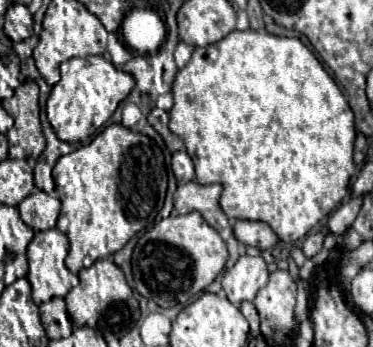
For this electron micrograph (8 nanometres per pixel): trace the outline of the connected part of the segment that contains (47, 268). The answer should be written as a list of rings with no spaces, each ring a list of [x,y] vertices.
[[[50,228],[34,234],[28,246],[28,264],[30,264],[28,282],[32,286],[32,300],[36,304],[48,302],[54,296],[66,296],[70,288],[79,284],[78,275],[70,274],[70,270],[64,266],[66,254],[68,254],[68,238],[58,228]]]

